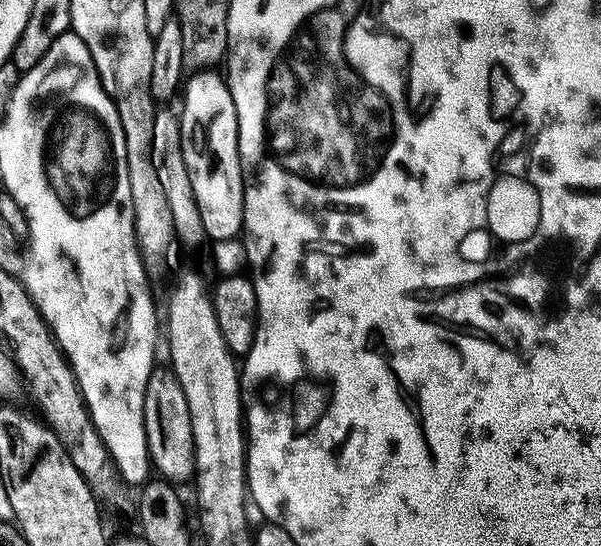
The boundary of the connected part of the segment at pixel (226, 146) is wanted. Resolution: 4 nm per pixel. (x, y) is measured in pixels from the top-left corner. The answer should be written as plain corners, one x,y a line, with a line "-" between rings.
193,70
183,84
184,104
178,108
182,161
186,161
186,173
190,173
190,189
194,189
194,201
198,201
204,234
212,241
235,239
244,226
244,174
240,168
238,121
227,78
218,72

